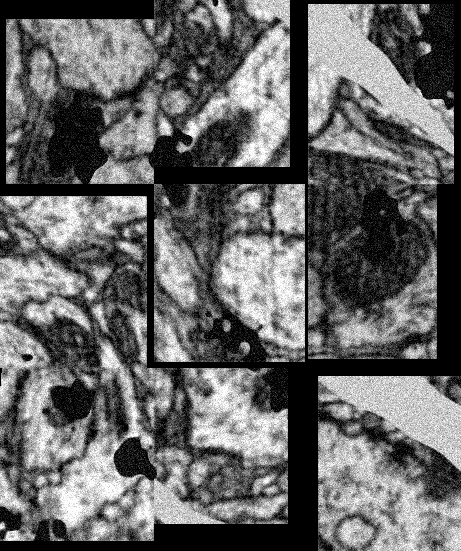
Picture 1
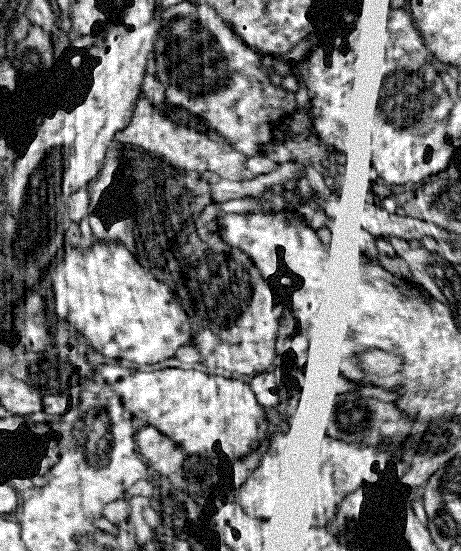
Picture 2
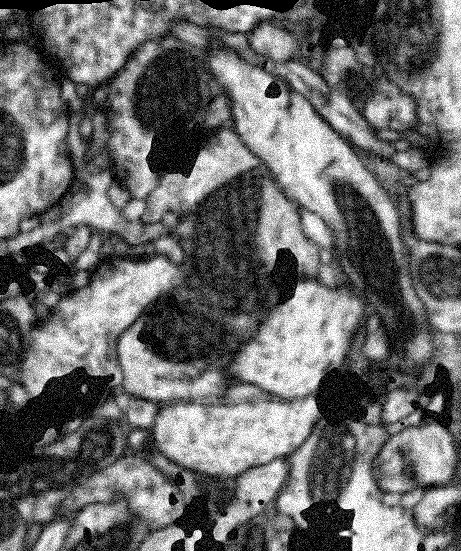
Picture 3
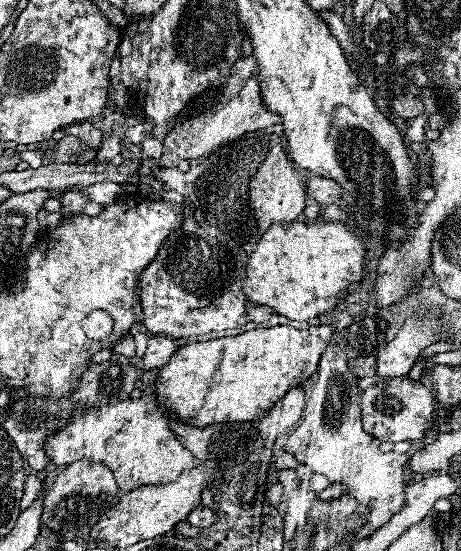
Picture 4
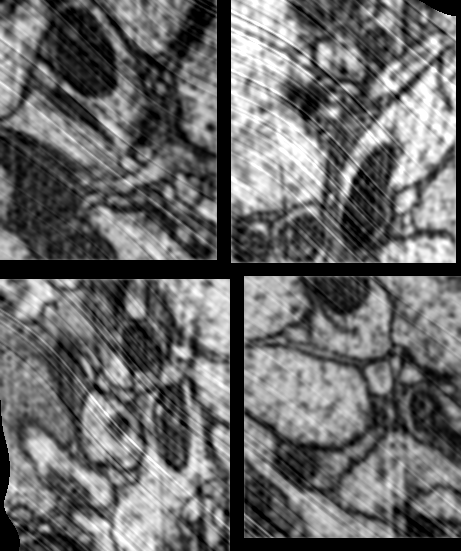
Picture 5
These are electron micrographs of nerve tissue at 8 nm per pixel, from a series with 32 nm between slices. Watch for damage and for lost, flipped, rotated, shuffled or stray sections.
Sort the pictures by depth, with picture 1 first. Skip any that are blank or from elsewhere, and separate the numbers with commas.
1, 4, 2, 5, 3

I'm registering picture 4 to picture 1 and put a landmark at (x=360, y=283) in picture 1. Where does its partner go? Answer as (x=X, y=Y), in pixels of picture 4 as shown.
(x=220, y=279)

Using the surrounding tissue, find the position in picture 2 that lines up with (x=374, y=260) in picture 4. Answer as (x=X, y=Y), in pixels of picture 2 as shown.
(x=42, y=295)

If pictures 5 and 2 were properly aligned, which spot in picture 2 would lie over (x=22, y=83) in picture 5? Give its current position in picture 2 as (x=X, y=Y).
(x=132, y=96)

